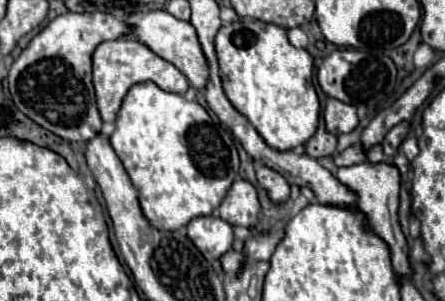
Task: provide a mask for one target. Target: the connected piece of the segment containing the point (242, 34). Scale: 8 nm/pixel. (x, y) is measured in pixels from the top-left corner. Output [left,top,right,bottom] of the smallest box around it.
[215,19,319,151]

